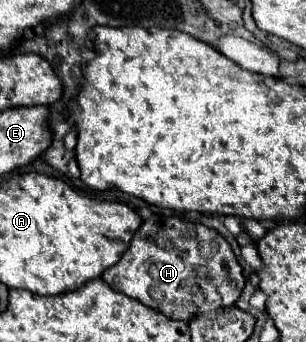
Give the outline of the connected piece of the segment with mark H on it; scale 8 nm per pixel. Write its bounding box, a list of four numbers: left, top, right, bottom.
[101,214,245,322]

